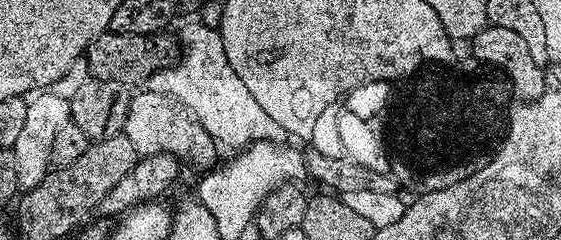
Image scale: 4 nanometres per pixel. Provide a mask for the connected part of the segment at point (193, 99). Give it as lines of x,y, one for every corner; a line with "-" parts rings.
195,20
184,28
181,57
178,61
147,79
145,86
153,92
172,94
174,98
181,100
181,104
185,104
185,108
202,124
205,132
209,132
209,136
224,147
246,148
255,142
284,141
281,124
272,120
265,108
261,108
261,104
253,100
249,88
241,84
241,76
233,72
225,56
225,44
218,29
206,26
202,20

